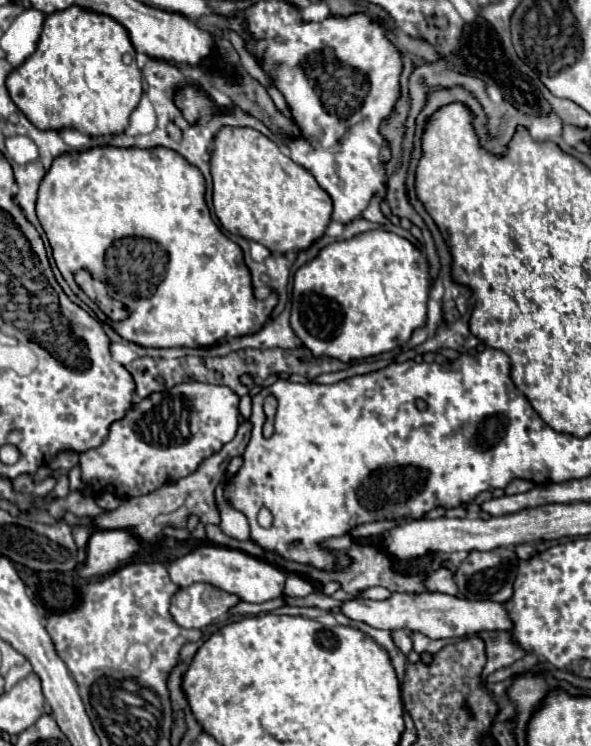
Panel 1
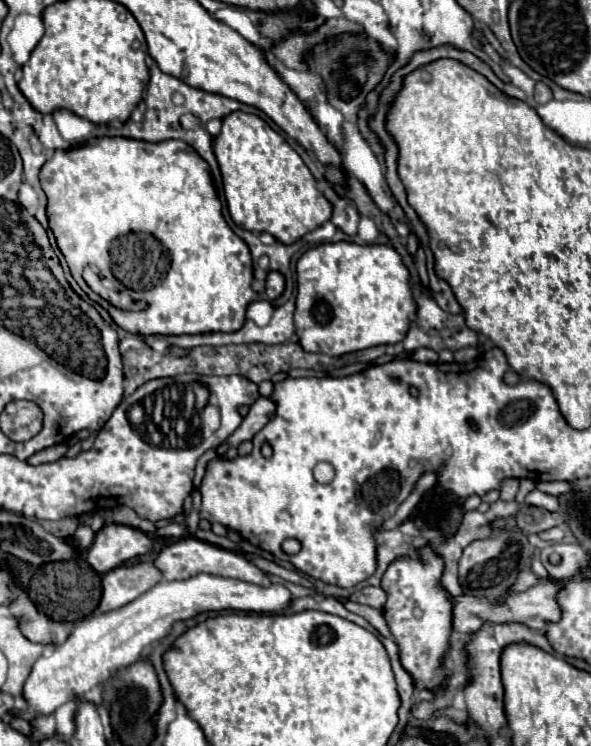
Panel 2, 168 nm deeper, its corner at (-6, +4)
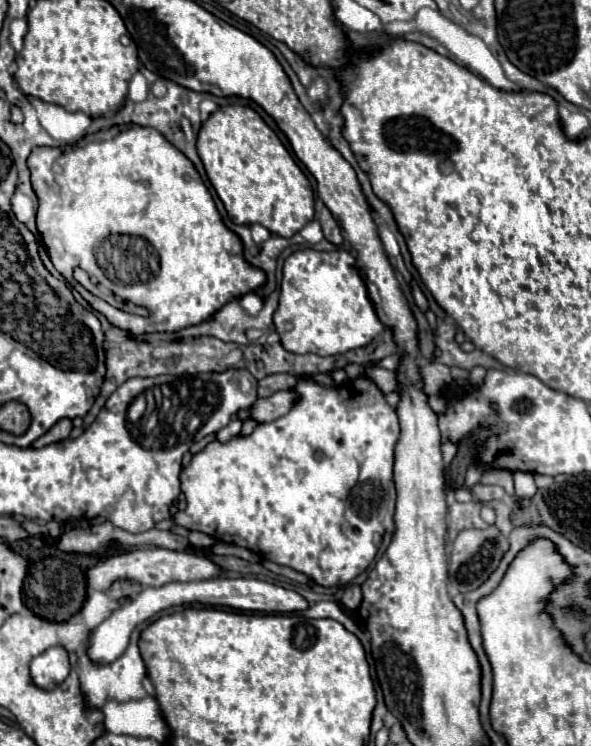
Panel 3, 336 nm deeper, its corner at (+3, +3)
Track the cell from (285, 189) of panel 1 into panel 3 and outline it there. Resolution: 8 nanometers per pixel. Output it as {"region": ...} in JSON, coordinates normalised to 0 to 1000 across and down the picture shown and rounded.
{"region":[[[386,139],[359,150],[352,161],[342,166],[342,172],[335,174],[332,198],[345,217],[352,241],[362,249],[372,268],[379,271],[379,279],[386,290],[393,292],[393,298],[416,300],[416,303],[443,300],[460,314],[491,319],[531,292],[531,255],[528,255],[525,241],[508,228],[508,223],[497,217],[484,196],[474,190],[470,180],[423,142]]]}

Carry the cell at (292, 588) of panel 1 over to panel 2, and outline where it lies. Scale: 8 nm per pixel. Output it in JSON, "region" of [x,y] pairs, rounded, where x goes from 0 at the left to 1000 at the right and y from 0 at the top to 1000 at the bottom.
{"region":[[[333,771],[323,773],[320,779],[272,779],[272,784],[262,784],[259,790],[252,790],[252,795],[242,795],[239,800],[232,800],[232,806],[222,806],[218,811],[191,819],[191,822],[174,822],[174,824],[154,824],[154,830],[137,832],[127,846],[120,849],[120,854],[90,870],[90,875],[76,875],[69,878],[56,897],[52,905],[42,913],[39,921],[39,937],[42,937],[42,950],[22,950],[19,958],[22,961],[36,961],[46,966],[56,966],[69,958],[86,958],[96,948],[103,948],[107,942],[120,940],[124,932],[144,932],[154,921],[174,916],[178,910],[184,910],[198,897],[222,891],[225,886],[232,886],[255,865],[262,865],[266,859],[279,857],[293,838],[299,832],[316,832],[333,827],[337,822],[350,822],[350,819],[381,819],[381,816],[394,816],[394,819],[425,819],[425,822],[465,822],[482,816],[492,808],[492,795],[486,787],[479,784],[455,784],[455,787],[442,787],[442,784],[428,784],[428,782],[415,782],[415,779],[401,779],[401,776],[381,776],[381,773],[360,773],[360,771]]]}

